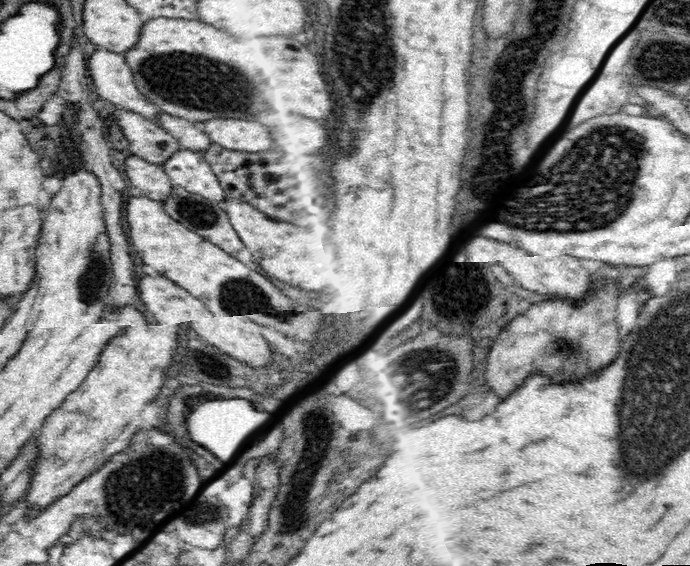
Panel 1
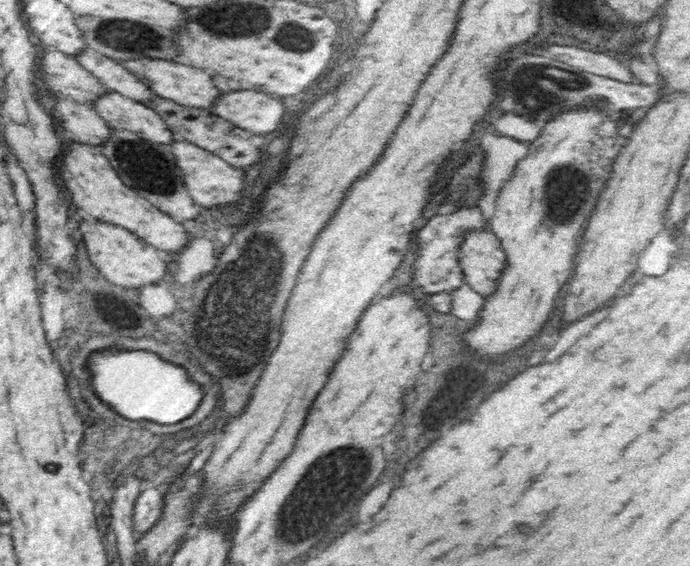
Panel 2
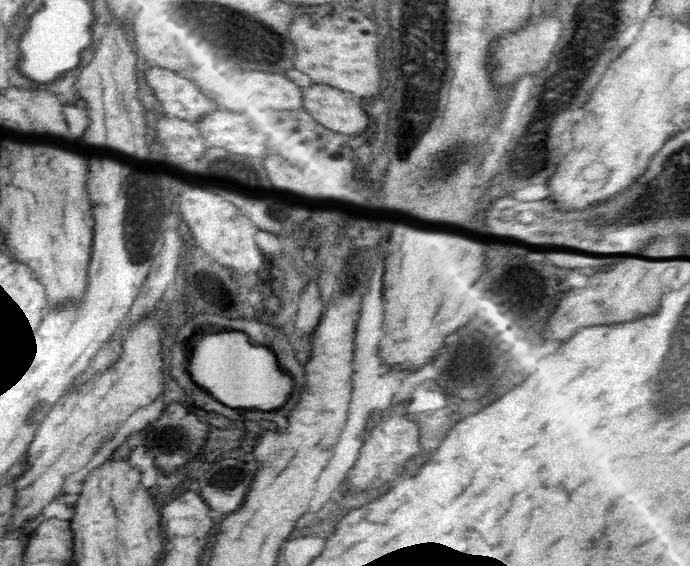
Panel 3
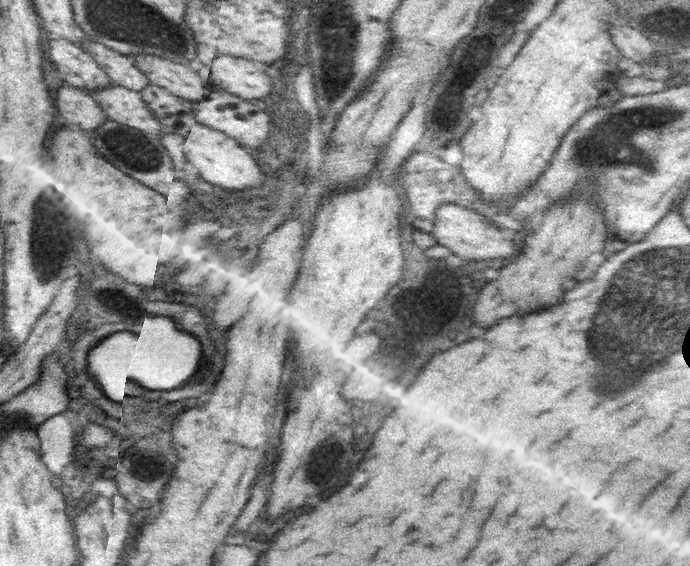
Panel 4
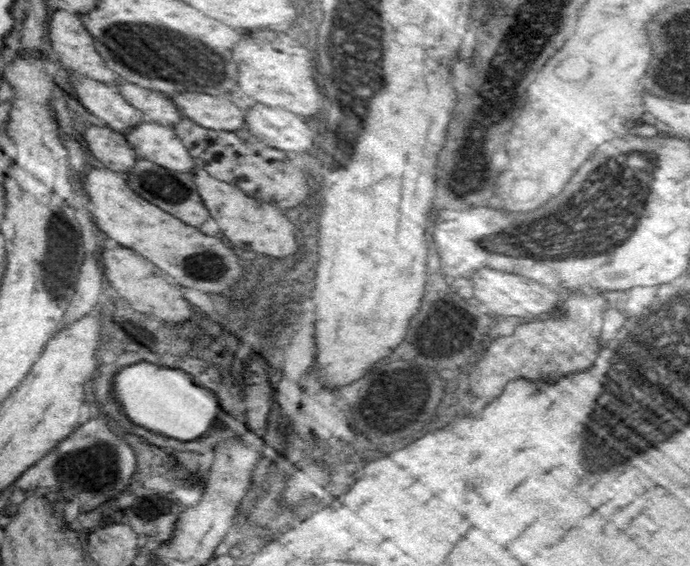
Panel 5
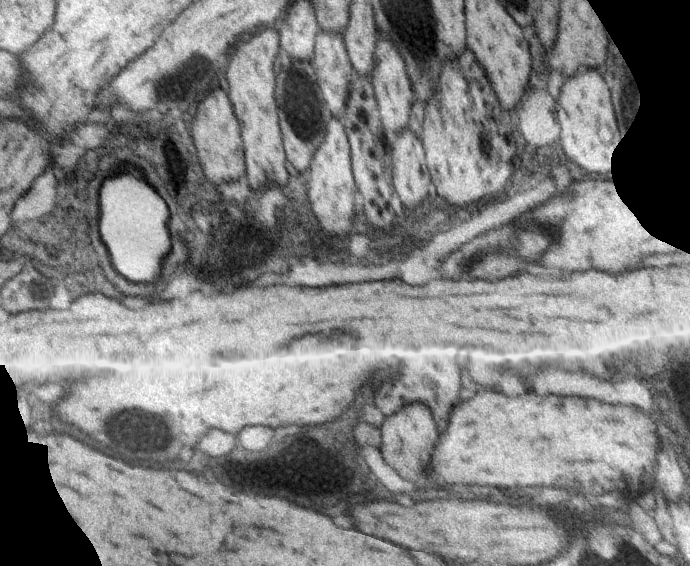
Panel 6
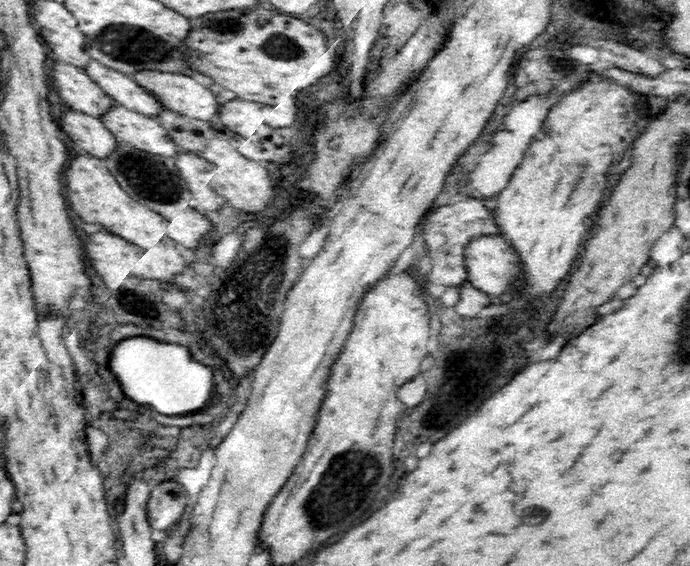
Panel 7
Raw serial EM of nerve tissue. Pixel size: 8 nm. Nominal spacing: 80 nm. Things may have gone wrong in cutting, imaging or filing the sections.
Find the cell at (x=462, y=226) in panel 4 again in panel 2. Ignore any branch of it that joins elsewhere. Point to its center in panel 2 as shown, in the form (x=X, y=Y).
(x=484, y=262)

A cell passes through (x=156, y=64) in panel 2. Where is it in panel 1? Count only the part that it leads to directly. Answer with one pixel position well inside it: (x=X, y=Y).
(x=249, y=137)

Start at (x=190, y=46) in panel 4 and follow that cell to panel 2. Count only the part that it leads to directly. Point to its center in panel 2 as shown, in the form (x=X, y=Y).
(x=120, y=21)

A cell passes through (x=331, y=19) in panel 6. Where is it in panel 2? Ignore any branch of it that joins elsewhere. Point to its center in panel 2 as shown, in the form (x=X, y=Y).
(x=62, y=73)

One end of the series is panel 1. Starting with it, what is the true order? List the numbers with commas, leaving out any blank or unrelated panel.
1, 5, 3, 4, 6, 7, 2

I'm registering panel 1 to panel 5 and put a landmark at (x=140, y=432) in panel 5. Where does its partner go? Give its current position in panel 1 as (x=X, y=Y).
(x=201, y=455)

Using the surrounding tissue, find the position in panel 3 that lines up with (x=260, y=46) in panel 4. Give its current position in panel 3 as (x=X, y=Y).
(x=348, y=72)

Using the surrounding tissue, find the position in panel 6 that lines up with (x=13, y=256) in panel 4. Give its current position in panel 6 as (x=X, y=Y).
(x=143, y=62)

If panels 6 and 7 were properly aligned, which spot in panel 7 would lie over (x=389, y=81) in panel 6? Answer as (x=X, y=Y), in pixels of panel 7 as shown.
(x=188, y=102)

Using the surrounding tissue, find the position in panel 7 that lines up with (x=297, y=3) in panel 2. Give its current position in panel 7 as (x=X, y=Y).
(x=281, y=12)

